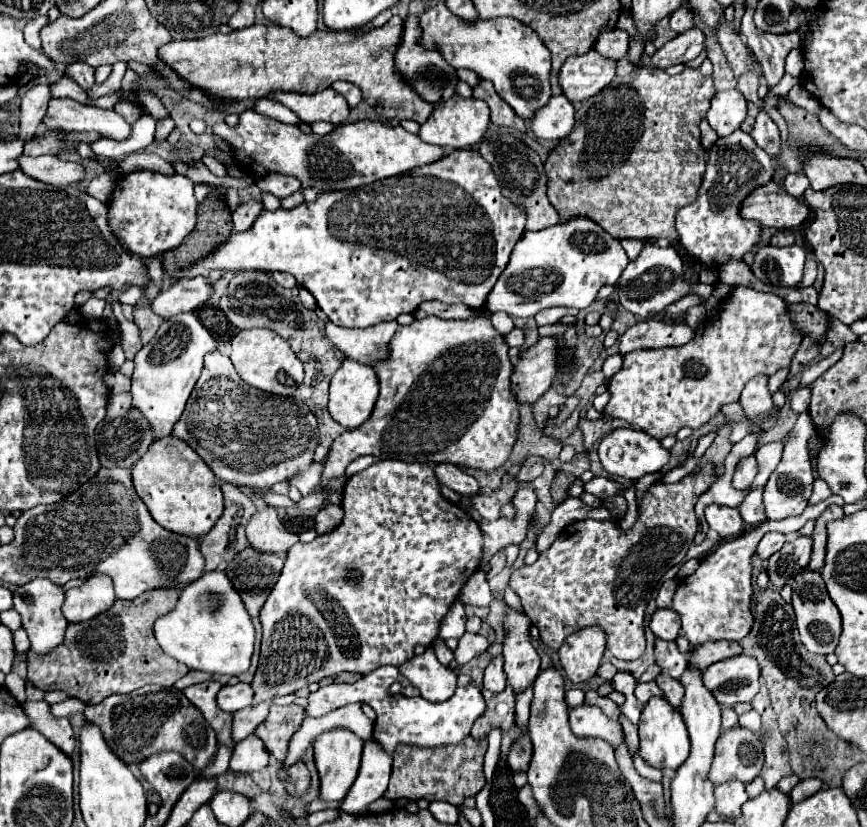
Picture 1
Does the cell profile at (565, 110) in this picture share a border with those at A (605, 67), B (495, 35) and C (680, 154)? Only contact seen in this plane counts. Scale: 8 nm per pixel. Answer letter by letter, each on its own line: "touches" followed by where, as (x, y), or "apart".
A: touches (567, 98)
B: touches (539, 108)
C: touches (570, 131)

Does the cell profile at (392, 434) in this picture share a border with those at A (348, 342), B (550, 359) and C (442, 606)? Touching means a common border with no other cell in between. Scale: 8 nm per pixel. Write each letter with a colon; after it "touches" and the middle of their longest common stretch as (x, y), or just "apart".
A: touches (388, 347)
B: touches (511, 386)
C: touches (407, 461)

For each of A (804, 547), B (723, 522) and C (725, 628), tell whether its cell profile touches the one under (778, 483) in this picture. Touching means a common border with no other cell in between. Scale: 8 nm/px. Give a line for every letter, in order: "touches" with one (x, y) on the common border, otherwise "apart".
A: apart
B: apart
C: touches (789, 516)

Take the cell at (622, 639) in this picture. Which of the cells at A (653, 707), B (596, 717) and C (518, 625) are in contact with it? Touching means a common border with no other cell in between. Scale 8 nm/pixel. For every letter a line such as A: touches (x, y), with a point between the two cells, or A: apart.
A: apart
B: apart
C: touches (528, 617)

